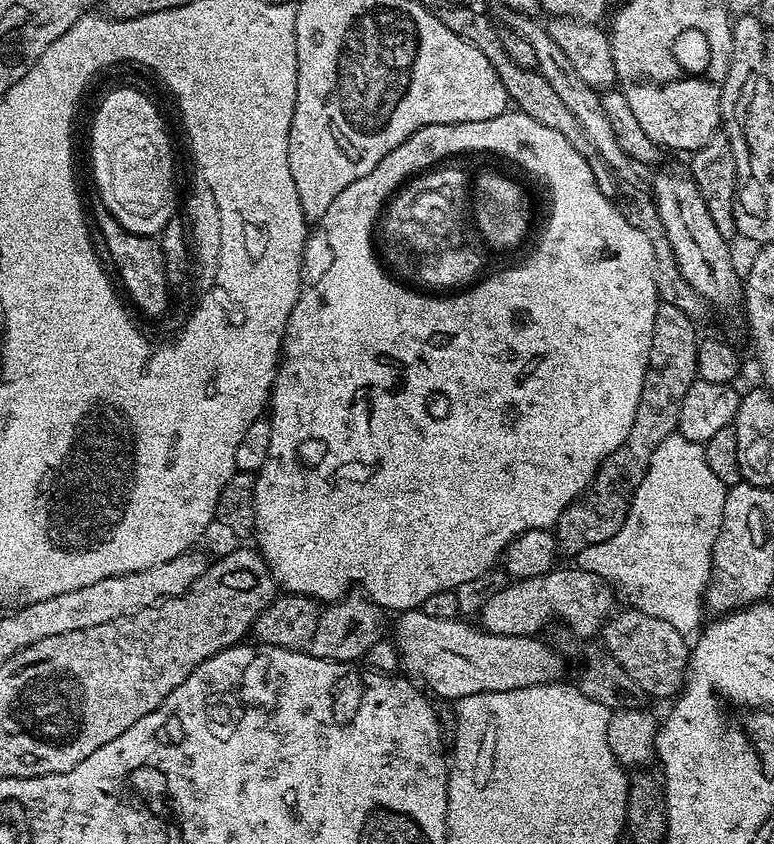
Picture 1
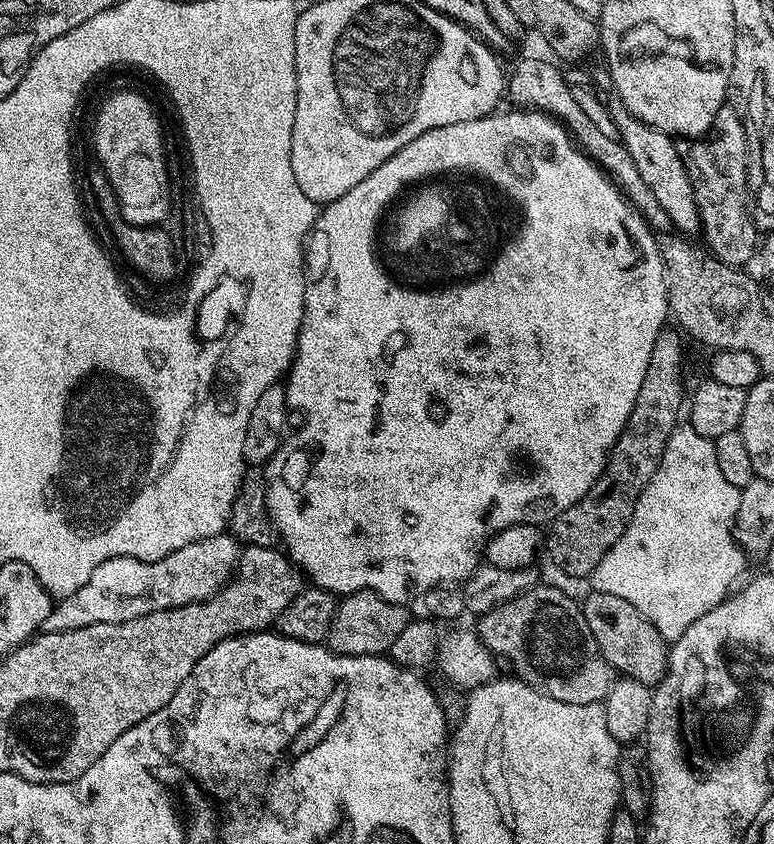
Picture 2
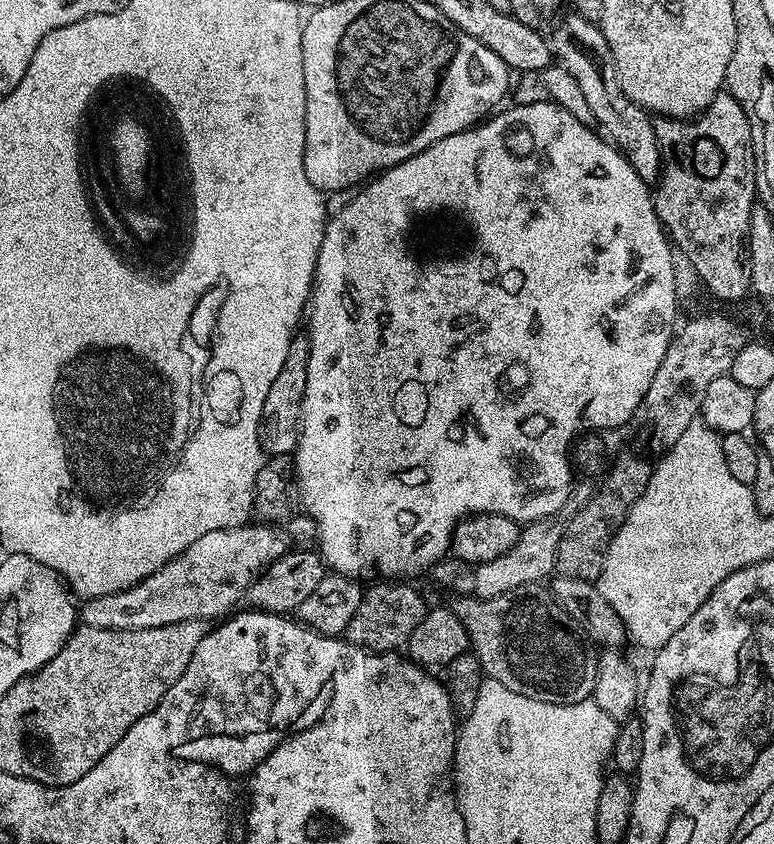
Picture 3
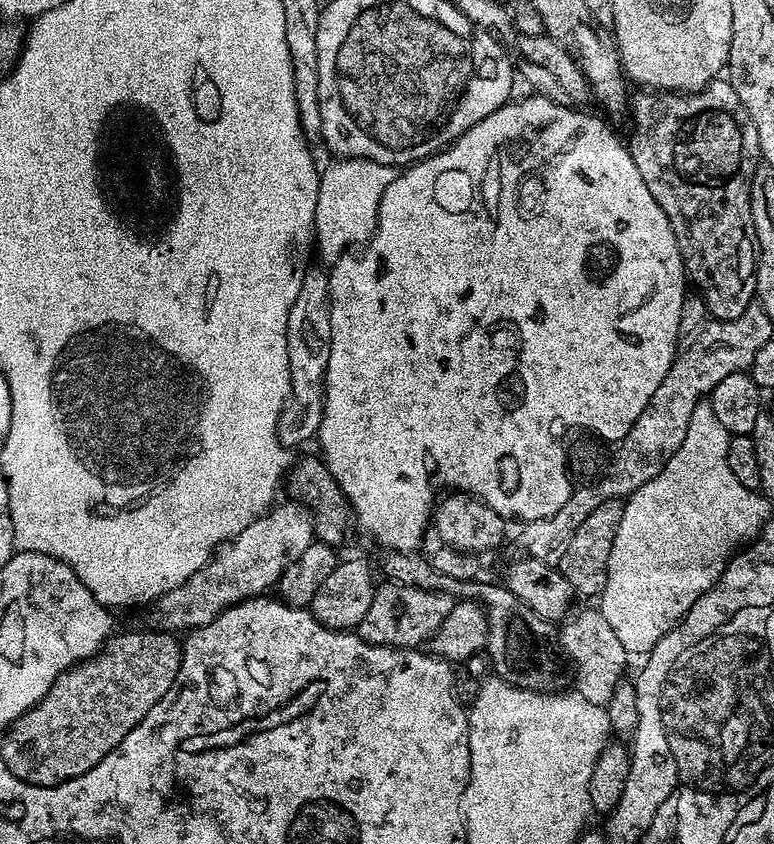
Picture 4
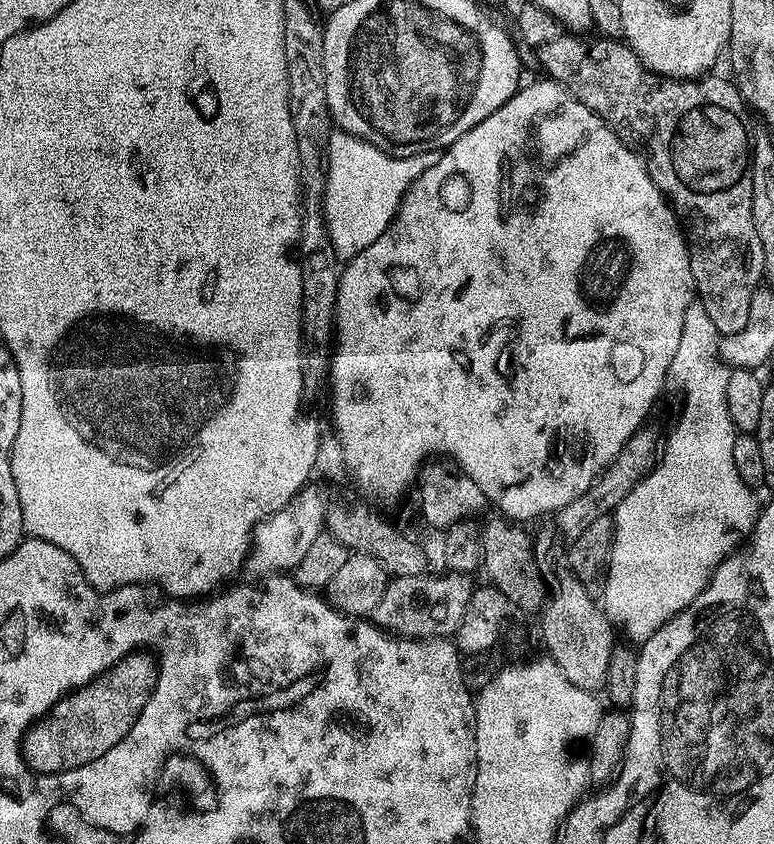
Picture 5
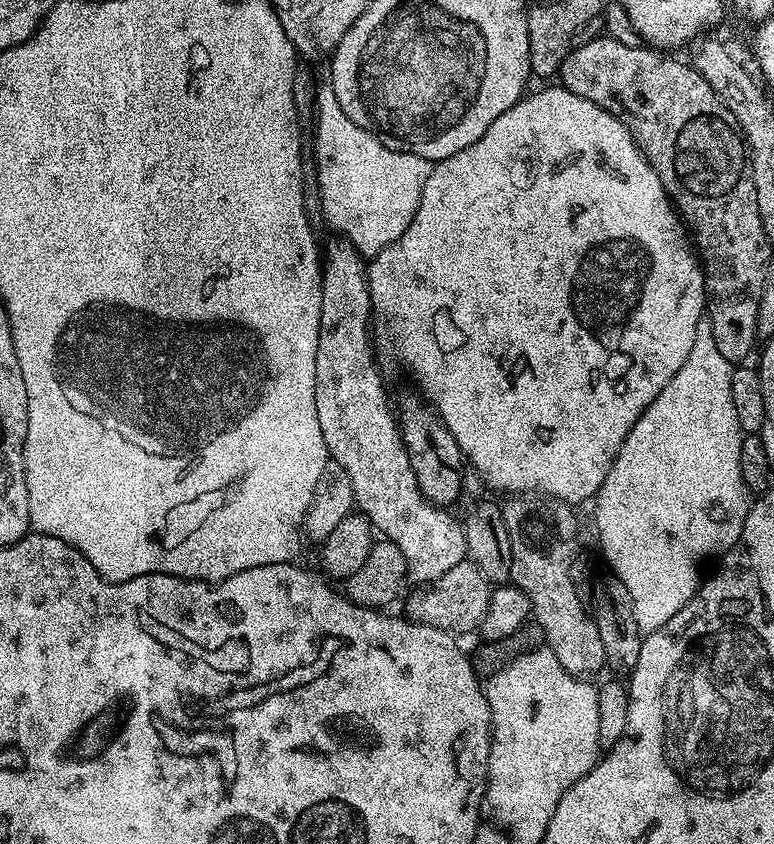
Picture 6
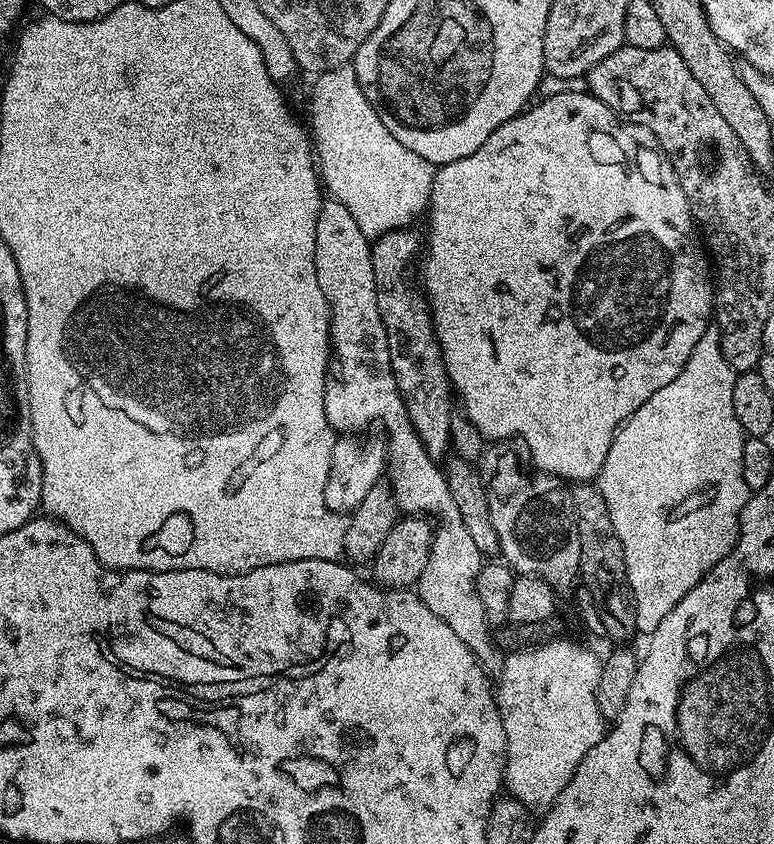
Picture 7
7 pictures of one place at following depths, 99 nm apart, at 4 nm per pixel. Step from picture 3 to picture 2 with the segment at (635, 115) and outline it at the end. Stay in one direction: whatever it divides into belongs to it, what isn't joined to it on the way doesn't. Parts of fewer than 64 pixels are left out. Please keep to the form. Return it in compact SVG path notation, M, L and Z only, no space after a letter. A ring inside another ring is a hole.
M609 103L608 112L612 116L619 141L630 152L630 157L634 158L634 163L638 166L643 181L653 190L659 205L669 214L673 229L680 234L688 234L684 232L699 233L700 211L694 198L690 168L687 163L684 165L684 160L680 157L679 150L676 149L677 141L667 132L659 132L646 122L634 118L634 114L630 114L630 110L626 110L624 104Z

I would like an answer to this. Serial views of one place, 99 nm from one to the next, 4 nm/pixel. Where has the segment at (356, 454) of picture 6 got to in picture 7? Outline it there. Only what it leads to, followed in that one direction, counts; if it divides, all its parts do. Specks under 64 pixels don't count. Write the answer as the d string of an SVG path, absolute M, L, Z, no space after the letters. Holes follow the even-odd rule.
M333 198L325 199L321 203L318 222L314 226L314 270L318 274L318 286L322 286L322 294L326 294L328 314L332 318L330 348L334 353L334 378L329 379L328 387L324 389L324 409L328 424L336 434L360 434L363 428L376 423L380 423L388 431L386 476L390 481L397 509L410 516L423 516L436 522L441 520L441 524L435 525L432 549L426 558L426 570L422 570L420 579L414 585L414 591L423 604L430 607L430 610L438 615L438 618L442 618L442 622L466 643L485 672L490 676L498 676L504 668L505 653L496 645L485 614L485 604L476 588L476 578L480 575L482 567L482 554L478 546L474 546L474 538L470 538L470 530L462 522L462 514L458 514L458 506L450 494L445 471L436 466L437 461L426 450L422 438L418 438L418 430L414 430L406 414L406 406L396 385L394 370L390 366L386 326L382 326L382 314L378 314L378 290L374 278L372 244L366 234L358 228L358 223L350 211L346 210L346 206Z

